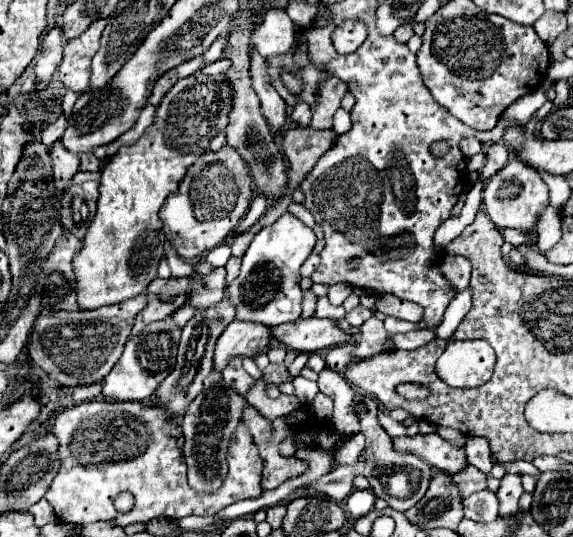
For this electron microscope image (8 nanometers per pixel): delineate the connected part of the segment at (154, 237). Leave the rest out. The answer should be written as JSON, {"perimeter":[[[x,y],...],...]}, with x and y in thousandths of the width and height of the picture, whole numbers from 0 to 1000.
{"perimeter":[[[384,110],[370,121],[360,121],[346,140],[314,147],[283,184],[269,229],[251,244],[251,251],[227,274],[213,274],[206,289],[199,289],[178,311],[178,337],[175,337],[175,371],[171,393],[147,438],[147,456],[140,471],[129,479],[129,508],[136,523],[136,572],[171,575],[182,568],[202,568],[220,557],[241,553],[255,542],[262,523],[272,516],[279,482],[286,479],[286,453],[290,438],[283,426],[283,412],[276,404],[279,385],[286,382],[290,367],[304,359],[325,322],[325,315],[363,277],[366,259],[398,233],[401,210],[401,162],[387,151],[387,132],[401,125],[398,110]]]}

